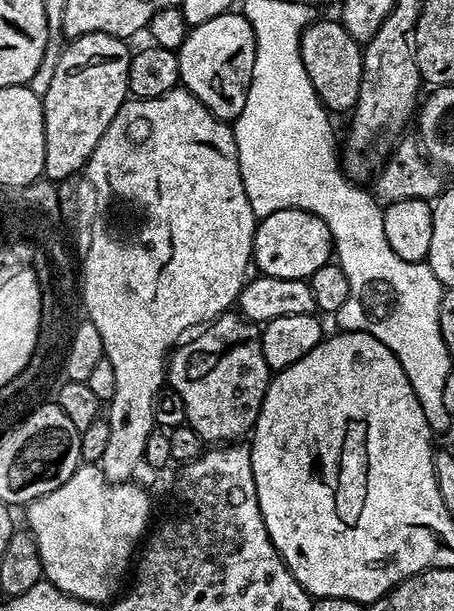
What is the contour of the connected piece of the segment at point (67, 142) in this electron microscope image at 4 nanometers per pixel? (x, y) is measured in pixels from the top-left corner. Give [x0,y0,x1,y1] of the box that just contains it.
[42,33,133,181]

